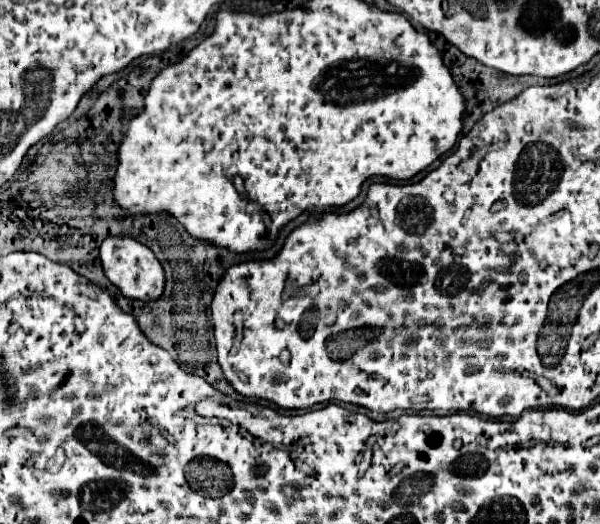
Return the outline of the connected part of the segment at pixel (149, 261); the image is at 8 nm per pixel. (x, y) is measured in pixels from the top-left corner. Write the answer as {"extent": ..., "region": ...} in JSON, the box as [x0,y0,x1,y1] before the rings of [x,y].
{"extent":[100,237,164,301],"region":[[[106,237],[100,247],[100,259],[104,267],[104,275],[108,281],[128,299],[136,301],[158,301],[164,291],[164,271],[156,255],[146,247],[140,245],[134,239],[122,239],[122,237]]]}

